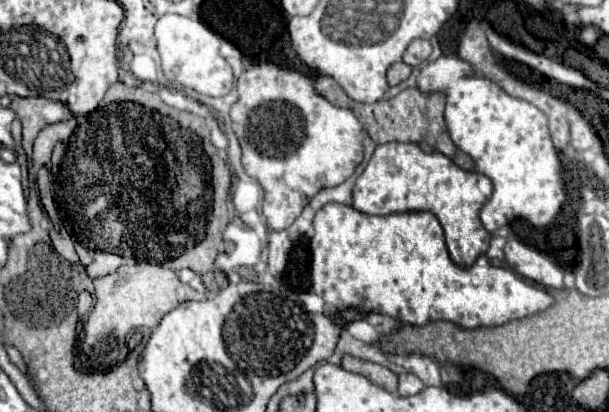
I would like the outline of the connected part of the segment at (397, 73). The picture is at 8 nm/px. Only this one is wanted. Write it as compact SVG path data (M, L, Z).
M395 62L389 72L387 72L387 80L389 80L389 86L395 86L399 82L405 82L409 78L409 74L413 72L413 66L405 64L405 62Z

